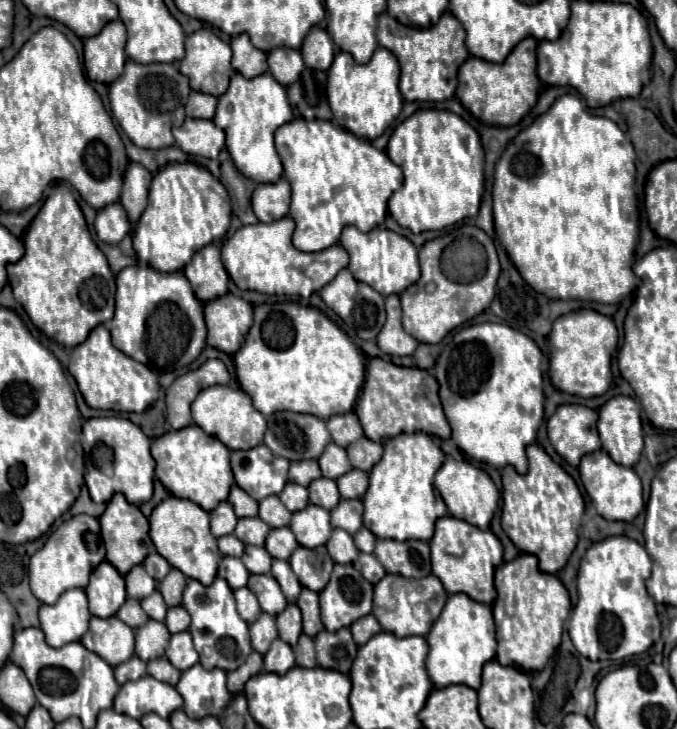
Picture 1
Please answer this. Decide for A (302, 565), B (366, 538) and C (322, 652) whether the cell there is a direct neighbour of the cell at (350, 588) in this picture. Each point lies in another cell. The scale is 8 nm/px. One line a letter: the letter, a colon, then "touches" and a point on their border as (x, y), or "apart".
A: touches (328, 578)
B: apart
C: touches (337, 629)

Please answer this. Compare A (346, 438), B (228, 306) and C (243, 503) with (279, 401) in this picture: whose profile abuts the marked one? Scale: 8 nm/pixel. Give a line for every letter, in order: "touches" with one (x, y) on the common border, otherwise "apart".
A: touches (339, 413)
B: touches (245, 333)
C: apart

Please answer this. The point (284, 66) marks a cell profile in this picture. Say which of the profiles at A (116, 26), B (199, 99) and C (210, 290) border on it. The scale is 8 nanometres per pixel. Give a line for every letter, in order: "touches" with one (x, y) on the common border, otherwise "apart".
A: apart
B: apart
C: apart

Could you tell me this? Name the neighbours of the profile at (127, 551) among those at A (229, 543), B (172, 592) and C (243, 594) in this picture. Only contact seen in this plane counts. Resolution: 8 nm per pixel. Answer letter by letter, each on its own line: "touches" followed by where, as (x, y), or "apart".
A: apart
B: apart
C: apart

